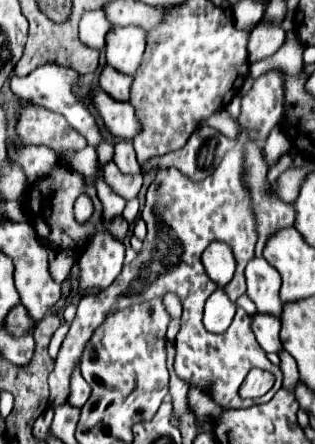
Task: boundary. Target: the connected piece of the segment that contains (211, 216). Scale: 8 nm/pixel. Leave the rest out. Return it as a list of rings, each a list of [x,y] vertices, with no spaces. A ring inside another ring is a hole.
[[[271,69],[259,79],[255,79],[249,93],[243,97],[239,123],[243,123],[249,133],[241,135],[237,139],[237,147],[225,155],[221,165],[215,169],[213,175],[207,179],[193,183],[185,175],[179,175],[179,171],[167,169],[159,171],[151,187],[147,189],[147,203],[143,207],[143,221],[147,223],[147,237],[143,241],[143,249],[139,255],[123,267],[119,279],[111,283],[111,287],[85,295],[77,305],[77,315],[71,323],[71,329],[59,349],[59,355],[55,359],[55,367],[49,375],[49,389],[51,389],[51,405],[65,403],[69,395],[69,375],[71,367],[79,361],[79,355],[83,353],[83,347],[87,345],[87,339],[93,335],[95,327],[99,327],[105,317],[113,311],[117,311],[117,301],[131,301],[141,303],[149,301],[153,297],[163,297],[167,291],[173,291],[181,303],[183,303],[183,317],[181,317],[181,329],[175,338],[175,373],[191,383],[199,385],[201,389],[205,385],[211,385],[211,397],[221,407],[231,409],[247,409],[253,405],[267,403],[275,391],[281,389],[283,375],[277,365],[273,365],[267,359],[265,351],[255,343],[255,337],[251,335],[249,327],[249,315],[245,311],[237,311],[233,317],[233,323],[229,329],[221,335],[209,333],[203,327],[203,305],[209,299],[209,295],[217,289],[217,285],[207,277],[203,265],[201,265],[201,253],[211,241],[223,241],[231,245],[233,255],[237,259],[237,271],[233,281],[225,287],[225,293],[231,301],[237,301],[239,295],[245,293],[245,277],[243,269],[247,261],[253,257],[257,233],[255,233],[255,219],[249,203],[249,193],[241,181],[241,163],[243,163],[243,147],[247,139],[255,139],[261,147],[265,145],[265,139],[269,131],[281,121],[285,111],[285,73],[281,69]],[[253,368],[265,369],[275,375],[275,385],[271,389],[271,395],[263,395],[261,399],[241,399],[239,397],[239,385],[243,383],[245,375]]]

